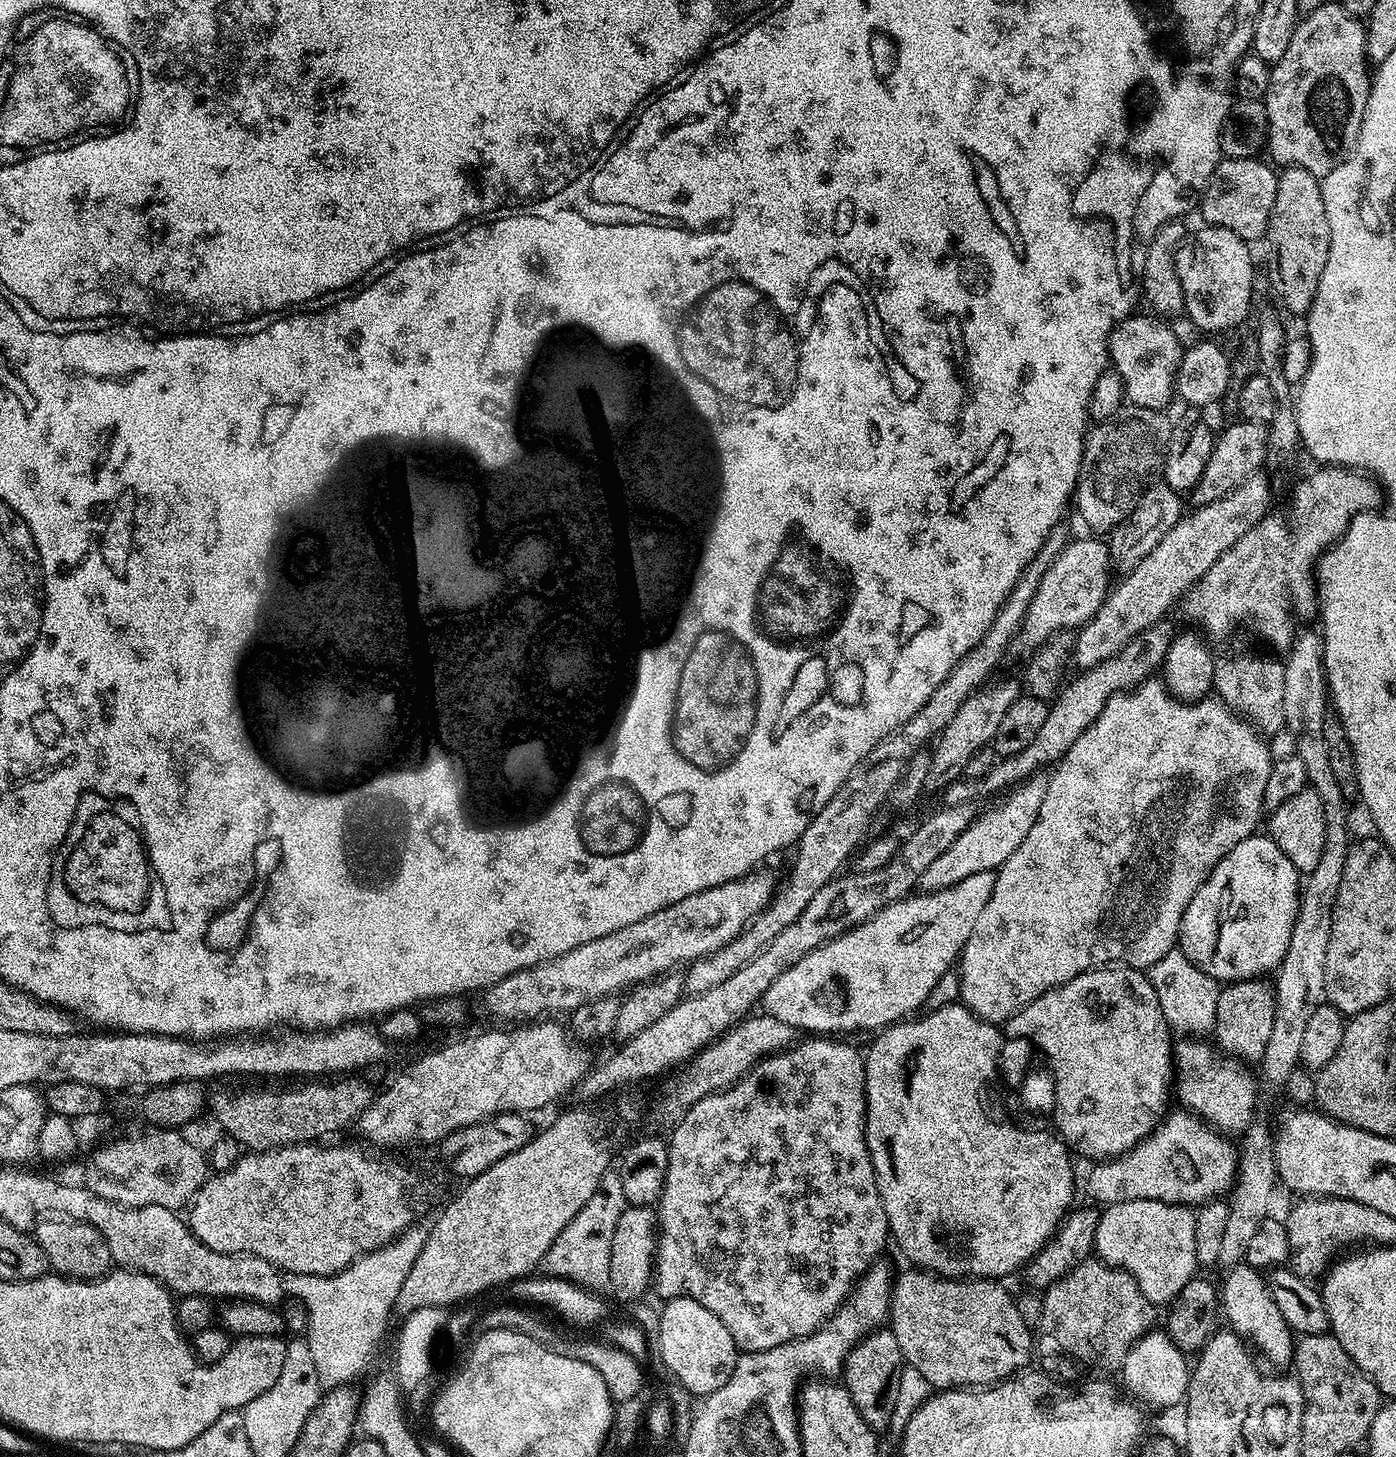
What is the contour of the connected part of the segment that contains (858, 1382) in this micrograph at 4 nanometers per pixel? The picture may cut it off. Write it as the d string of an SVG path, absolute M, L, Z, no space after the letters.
M881 1326L874 1332L867 1332L852 1347L850 1354L844 1360L843 1386L850 1394L854 1406L862 1414L864 1421L877 1434L883 1433L889 1427L891 1414L898 1399L899 1379L904 1368L904 1355L898 1346L898 1338L894 1338L892 1329L888 1326Z

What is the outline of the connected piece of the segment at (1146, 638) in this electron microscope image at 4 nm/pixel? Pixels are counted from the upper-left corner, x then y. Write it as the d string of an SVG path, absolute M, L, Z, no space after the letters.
M1164 626L1148 628L1141 636L1136 636L1125 648L1119 652L1114 658L1110 658L1106 662L1102 662L1098 666L1085 669L1079 673L1080 677L1077 680L1069 679L1067 683L1061 687L1058 695L1049 703L1048 713L1046 714L1046 722L1042 726L1042 730L1038 730L1037 736L1034 737L1034 742L1030 742L1030 746L1026 746L1026 750L1021 750L1019 754L1010 754L1009 756L1001 756L997 759L994 766L990 766L990 771L987 774L982 774L982 778L977 780L969 780L961 778L955 780L948 785L942 793L943 803L947 806L958 806L959 804L971 804L977 798L976 795L990 796L994 792L996 794L1005 793L1011 790L1018 784L1023 784L1030 776L1037 775L1039 770L1044 770L1044 767L1055 766L1070 750L1070 746L1074 746L1074 742L1080 737L1083 732L1098 718L1098 714L1102 714L1102 710L1106 706L1106 702L1110 697L1116 696L1119 692L1129 688L1135 688L1137 684L1149 679L1153 675L1152 672L1161 667L1164 663L1164 656L1168 653L1168 641L1170 632L1164 629Z

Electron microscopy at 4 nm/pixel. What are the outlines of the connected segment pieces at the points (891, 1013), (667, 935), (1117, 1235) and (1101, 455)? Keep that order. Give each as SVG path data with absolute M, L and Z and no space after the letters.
M979 872L946 890L920 892L894 901L858 927L806 954L802 962L794 962L766 990L763 1011L804 1034L844 1034L840 1032L856 1032L859 1028L883 1030L919 1013L919 1008L927 1005L930 989L938 978L957 963L970 930L974 930L974 922L978 922L978 914L982 914L986 902L990 902L990 894L994 894L995 881L996 872Z
M753 870L749 872L747 876L740 877L739 880L731 880L722 886L714 886L713 888L707 888L701 892L690 894L690 898L682 898L682 902L674 902L670 906L666 906L662 910L658 910L654 914L650 914L646 918L642 918L642 922L634 922L630 926L622 926L622 930L614 930L614 934L606 934L606 938L598 938L594 942L579 944L579 946L574 950L570 950L561 956L556 956L553 960L547 960L545 964L535 964L532 968L523 968L514 974L510 974L506 978L502 978L496 984L491 984L483 993L485 1010L488 1011L496 1020L512 1020L508 1022L530 1022L535 1018L543 1017L540 1015L542 1015L544 1011L571 1014L578 1006L582 1006L591 1000L596 1000L600 996L611 996L619 993L619 988L624 988L623 990L631 989L637 984L643 984L645 980L653 980L656 976L663 976L669 970L680 966L676 964L687 966L698 958L714 954L714 950L722 950L722 946L726 946L726 942L730 942L734 938L738 938L738 934L743 930L743 928L745 928L745 926L772 901L774 889L777 887L778 880L775 880L770 873L760 871L761 870Z
M1149 1200L1109 1204L1100 1213L1095 1255L1111 1268L1121 1268L1123 1272L1129 1272L1151 1304L1168 1306L1198 1272L1196 1247L1194 1246L1195 1217L1195 1211L1182 1204L1150 1202Z
M1126 404L1089 431L1074 500L1083 522L1096 531L1093 533L1111 533L1133 512L1149 485L1161 477L1173 429L1166 415L1161 409Z

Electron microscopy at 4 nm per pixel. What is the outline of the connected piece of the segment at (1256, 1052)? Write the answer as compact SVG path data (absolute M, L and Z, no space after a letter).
M1264 978L1238 980L1221 987L1214 1029L1219 1051L1241 1062L1258 1062L1266 1054L1266 1042L1274 1027L1275 1001L1273 985Z

